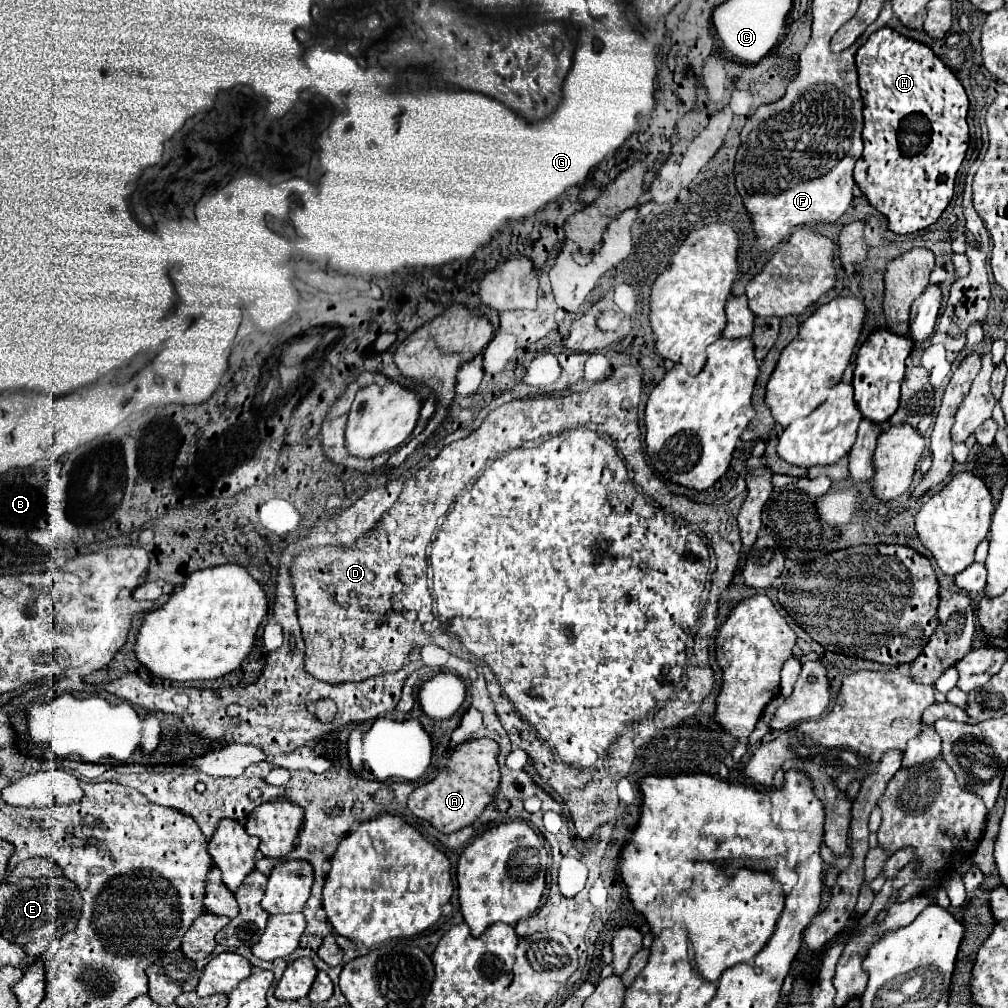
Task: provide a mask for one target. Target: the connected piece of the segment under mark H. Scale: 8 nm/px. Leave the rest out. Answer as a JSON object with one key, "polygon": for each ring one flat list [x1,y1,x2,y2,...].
{"polygon":[[881,28,869,36,855,56,859,86,863,96,863,156,855,164,855,182,863,194,889,220,895,234,911,234,939,220,953,200,953,186,959,166,969,148,969,98,957,74,923,42,907,38,891,28]]}

